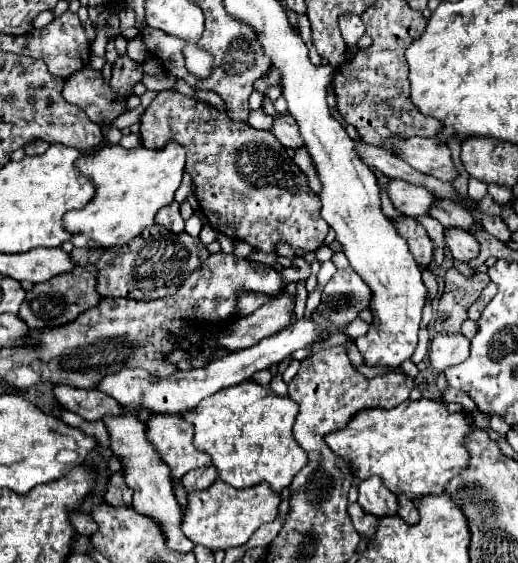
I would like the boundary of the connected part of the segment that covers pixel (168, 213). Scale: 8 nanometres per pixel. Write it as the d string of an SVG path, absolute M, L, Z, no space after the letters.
M173 202L171 206L165 206L159 214L157 214L157 224L171 230L173 234L181 234L185 232L185 220L179 214L179 204Z

